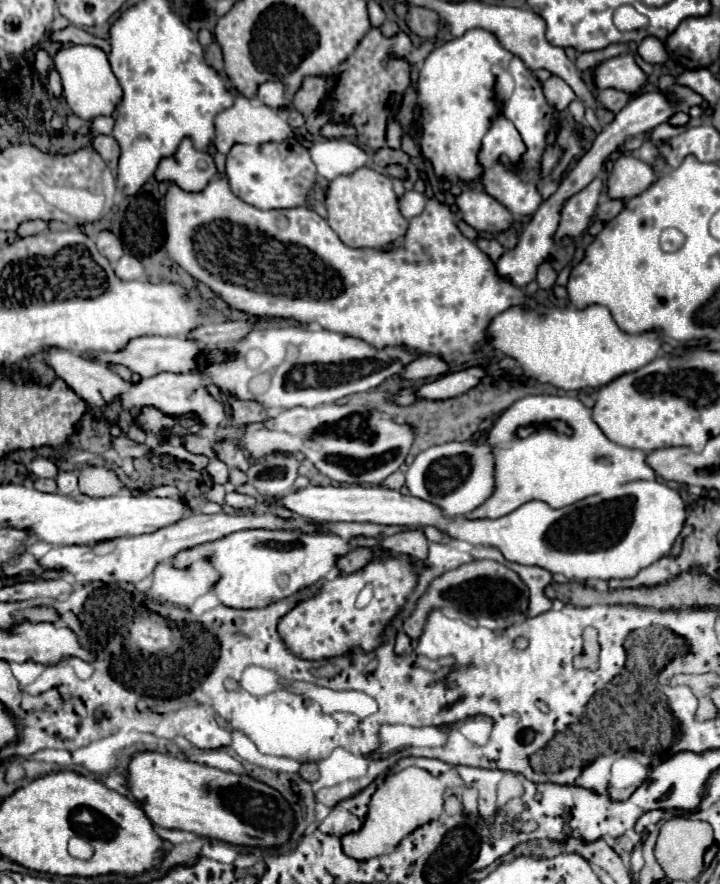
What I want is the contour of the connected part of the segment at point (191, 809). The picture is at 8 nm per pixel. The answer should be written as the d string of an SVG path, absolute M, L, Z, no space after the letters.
M136 752L130 758L126 788L130 796L140 804L140 808L144 810L144 814L150 818L152 824L162 826L162 828L194 832L198 836L216 838L228 844L262 846L262 848L280 846L288 842L294 830L294 824L296 824L290 804L274 788L266 786L264 782L258 782L250 776L226 772L220 768L210 768L198 762L180 760L168 754L160 754L160 752Z

